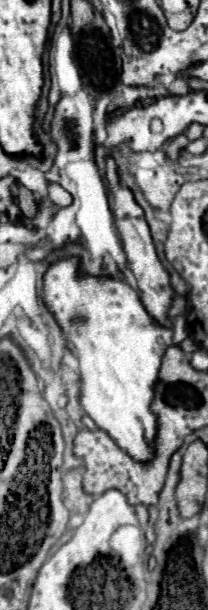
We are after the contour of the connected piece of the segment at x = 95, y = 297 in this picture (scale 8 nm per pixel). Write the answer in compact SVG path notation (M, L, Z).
M76 256L56 260L44 274L46 308L56 318L64 332L64 338L72 344L74 356L80 368L80 406L96 422L96 426L108 432L114 442L126 450L134 460L148 462L154 452L156 438L156 416L150 412L150 402L154 396L154 384L160 370L160 360L164 348L172 344L172 328L158 326L146 308L140 304L136 290L122 278L112 276L90 276L80 270L80 260Z

